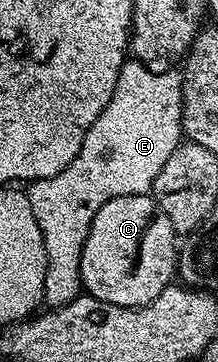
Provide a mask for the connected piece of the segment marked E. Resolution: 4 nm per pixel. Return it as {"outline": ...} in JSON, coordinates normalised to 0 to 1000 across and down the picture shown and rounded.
{"outline":[[[569,171],[537,213],[537,235],[518,246],[518,268],[500,268],[500,290],[482,290],[445,334],[427,334],[427,345],[390,367],[353,434],[335,434],[335,445],[317,445],[317,456],[280,478],[220,494],[165,494],[119,519],[133,566],[151,566],[151,599],[170,599],[170,622],[206,666],[216,740],[197,823],[239,851],[289,848],[367,812],[372,699],[427,599],[445,599],[445,577],[463,577],[482,555],[518,555],[518,544],[679,536],[697,525],[706,494],[739,478],[780,428],[817,412],[839,381],[835,215],[798,193],[702,202],[647,171]]]}

